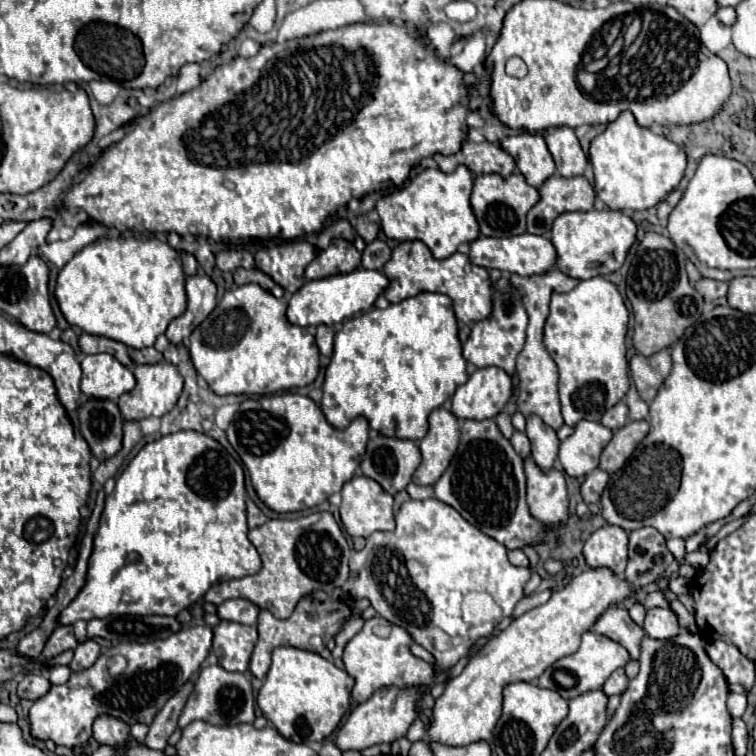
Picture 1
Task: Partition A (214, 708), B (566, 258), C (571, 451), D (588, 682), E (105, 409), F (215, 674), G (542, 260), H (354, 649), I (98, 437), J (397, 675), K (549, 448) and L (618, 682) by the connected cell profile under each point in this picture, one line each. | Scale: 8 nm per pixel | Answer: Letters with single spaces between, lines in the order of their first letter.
A F
B
C
D
E I
G
H J
K
L

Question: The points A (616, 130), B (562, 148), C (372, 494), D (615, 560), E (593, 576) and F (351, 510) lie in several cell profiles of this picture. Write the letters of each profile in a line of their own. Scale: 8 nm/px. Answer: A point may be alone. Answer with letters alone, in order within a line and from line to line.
A
B
C F
D
E

